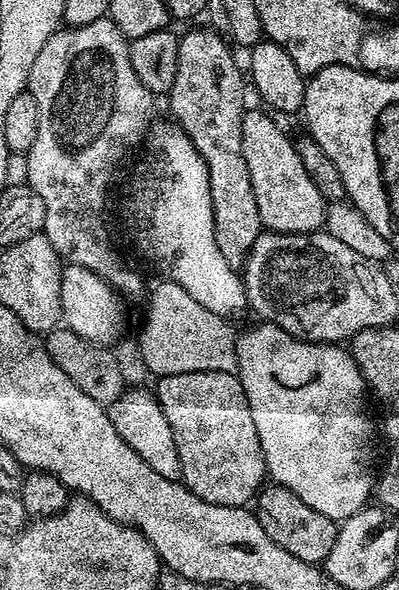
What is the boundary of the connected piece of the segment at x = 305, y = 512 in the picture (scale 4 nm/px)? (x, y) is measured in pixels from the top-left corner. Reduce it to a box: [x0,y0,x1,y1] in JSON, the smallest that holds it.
[254,485,340,564]

